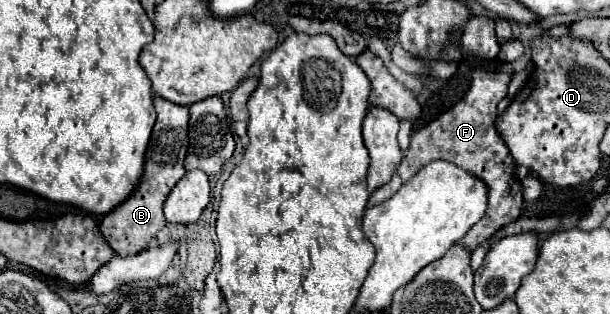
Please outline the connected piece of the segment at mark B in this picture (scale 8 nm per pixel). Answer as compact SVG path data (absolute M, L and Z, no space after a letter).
M154 95L154 107L156 107L158 119L154 123L152 137L146 149L144 173L138 181L138 187L126 201L122 201L118 207L114 207L110 213L106 213L100 219L102 235L110 241L110 247L118 255L140 253L152 243L152 237L156 237L156 233L166 225L166 219L162 215L162 205L170 189L184 175L182 163L188 149L188 107L174 105L172 101L166 101L158 95Z

